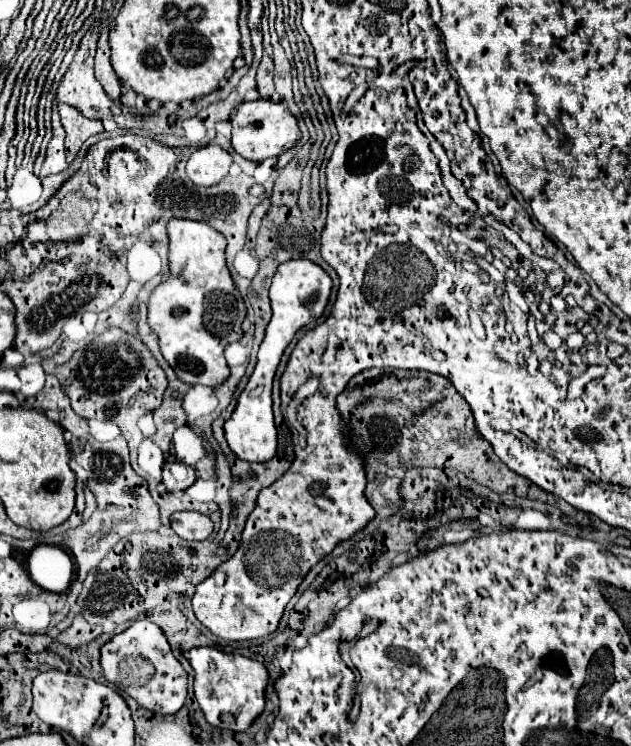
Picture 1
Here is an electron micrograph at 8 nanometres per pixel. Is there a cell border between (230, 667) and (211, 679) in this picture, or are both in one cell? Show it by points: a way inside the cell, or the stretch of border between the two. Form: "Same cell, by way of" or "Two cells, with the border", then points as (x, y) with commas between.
Same cell, by way of (221, 671)

